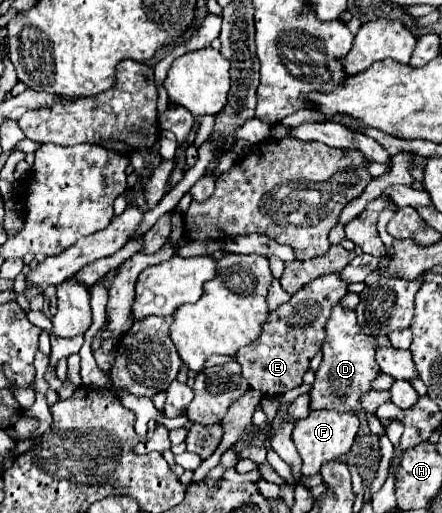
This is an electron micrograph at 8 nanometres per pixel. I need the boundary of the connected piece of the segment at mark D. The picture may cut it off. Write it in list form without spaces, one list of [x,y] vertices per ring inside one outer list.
[[[339,302],[331,308],[331,318],[325,326],[325,340],[321,346],[323,362],[315,372],[315,384],[311,390],[311,410],[333,408],[339,412],[353,412],[361,408],[361,394],[371,390],[373,378],[379,374],[379,366],[375,362],[375,348],[389,346],[387,336],[367,336],[355,320],[353,310],[343,310]]]

